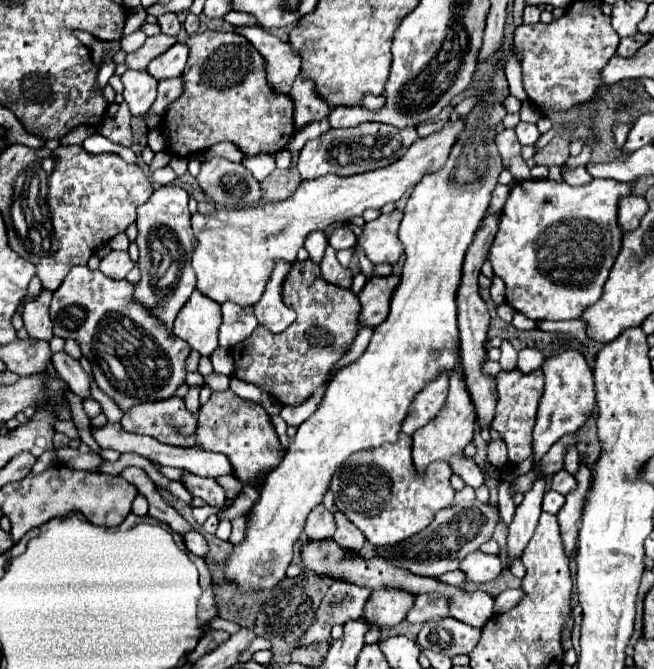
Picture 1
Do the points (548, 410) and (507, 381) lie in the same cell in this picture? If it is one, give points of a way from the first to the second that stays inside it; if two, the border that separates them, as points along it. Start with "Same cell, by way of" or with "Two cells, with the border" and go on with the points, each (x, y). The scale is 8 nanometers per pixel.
Two cells, with the border (532, 457), (533, 429), (536, 425), (539, 401), (542, 399), (542, 396), (544, 395), (545, 376), (543, 373), (543, 369)

